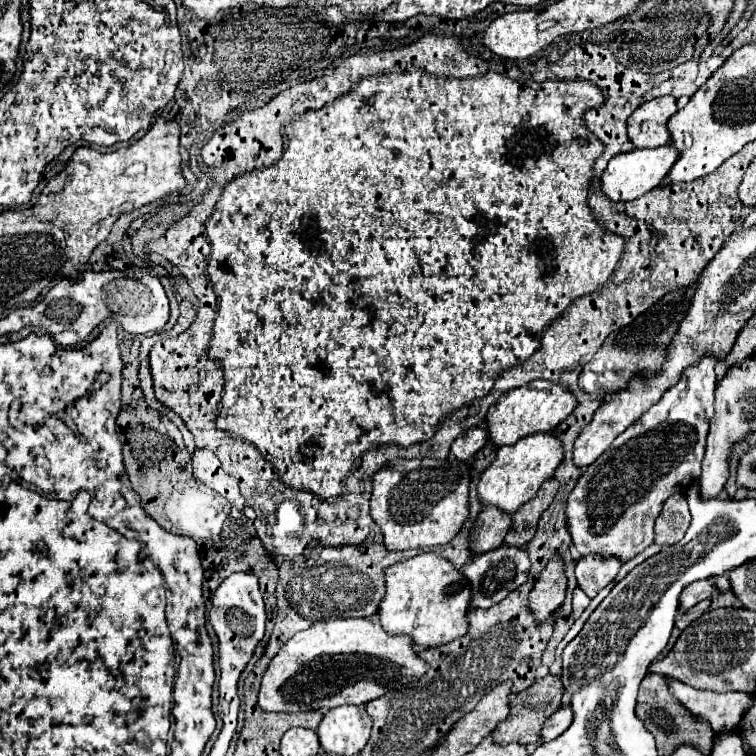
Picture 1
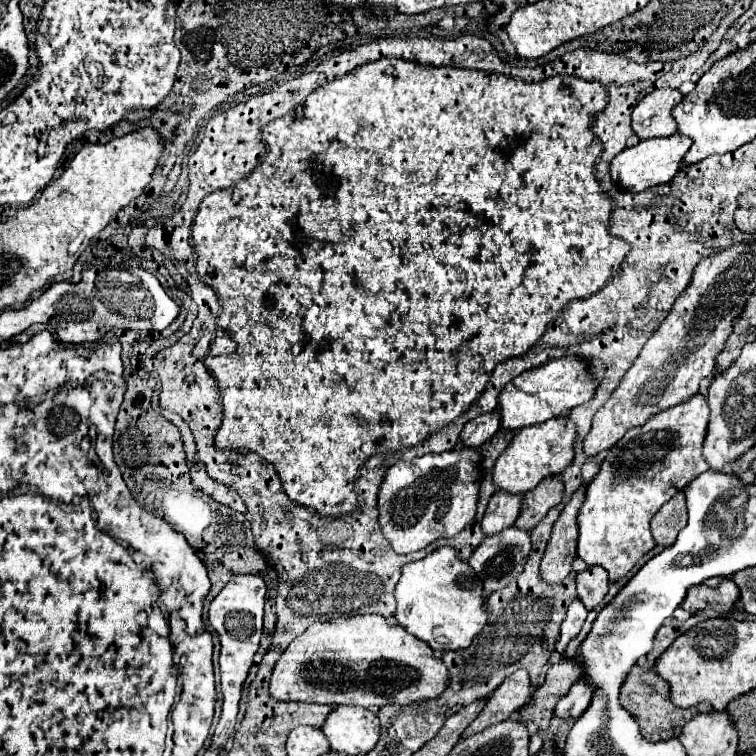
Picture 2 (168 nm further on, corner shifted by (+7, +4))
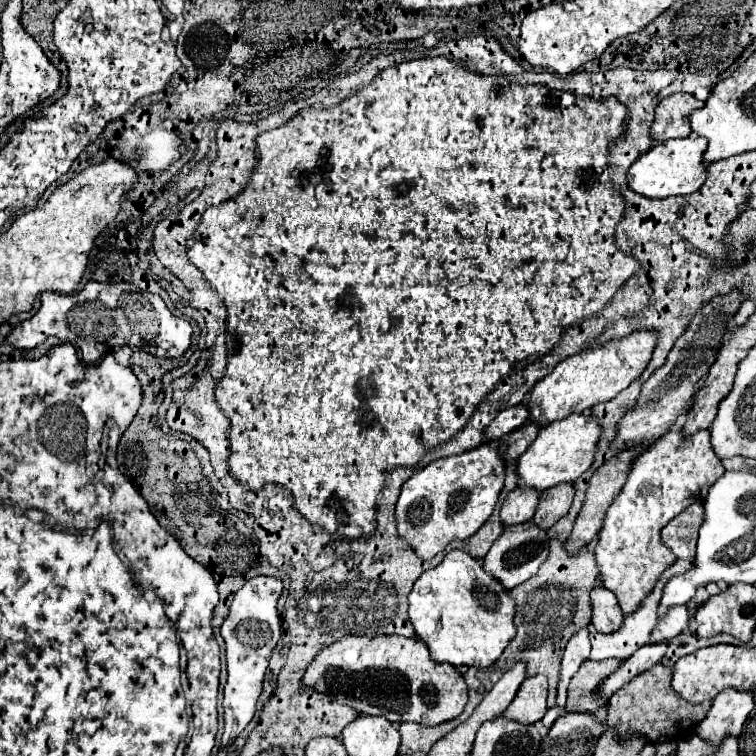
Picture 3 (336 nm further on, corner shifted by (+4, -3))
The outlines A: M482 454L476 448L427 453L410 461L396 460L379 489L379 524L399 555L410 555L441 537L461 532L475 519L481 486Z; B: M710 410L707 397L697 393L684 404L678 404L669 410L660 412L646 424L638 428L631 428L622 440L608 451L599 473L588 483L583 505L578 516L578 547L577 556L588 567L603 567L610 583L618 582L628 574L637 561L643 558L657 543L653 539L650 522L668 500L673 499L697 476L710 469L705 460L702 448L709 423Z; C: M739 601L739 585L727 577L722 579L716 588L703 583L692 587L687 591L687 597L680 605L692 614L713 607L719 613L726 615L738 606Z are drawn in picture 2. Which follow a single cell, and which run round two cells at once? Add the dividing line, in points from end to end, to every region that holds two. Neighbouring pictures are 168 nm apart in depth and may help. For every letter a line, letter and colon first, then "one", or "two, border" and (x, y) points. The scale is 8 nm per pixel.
A: one
B: one
C: one

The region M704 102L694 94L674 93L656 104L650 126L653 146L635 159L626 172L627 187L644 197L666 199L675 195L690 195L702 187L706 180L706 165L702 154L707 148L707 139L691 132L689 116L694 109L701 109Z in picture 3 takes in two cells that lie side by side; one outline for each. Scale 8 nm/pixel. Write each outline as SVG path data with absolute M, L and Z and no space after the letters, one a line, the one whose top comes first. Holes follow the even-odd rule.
M674 93L656 104L654 118L650 126L650 136L654 143L664 143L681 139L692 134L689 122L690 112L701 109L704 102L694 94Z
M693 133L681 139L654 143L649 151L635 159L635 163L628 168L627 187L639 195L654 199L694 194L706 180L706 165L702 162L706 148L707 139Z

